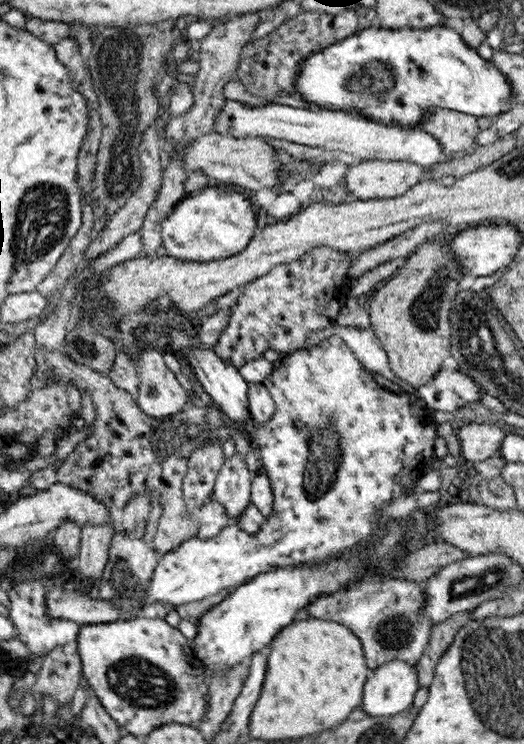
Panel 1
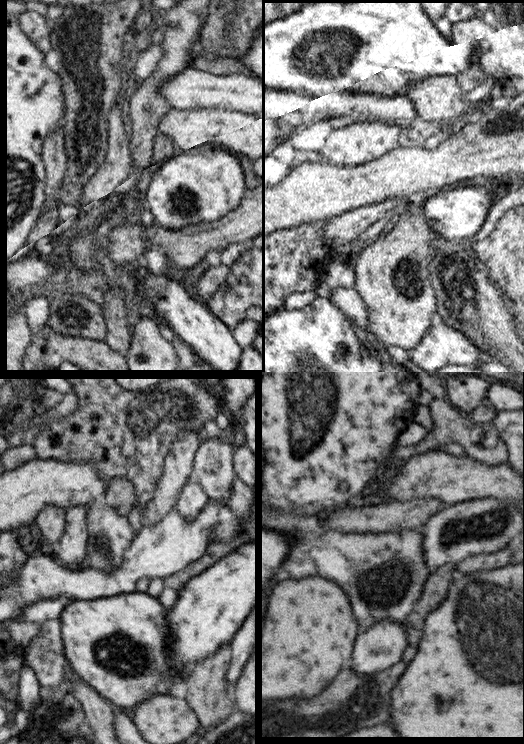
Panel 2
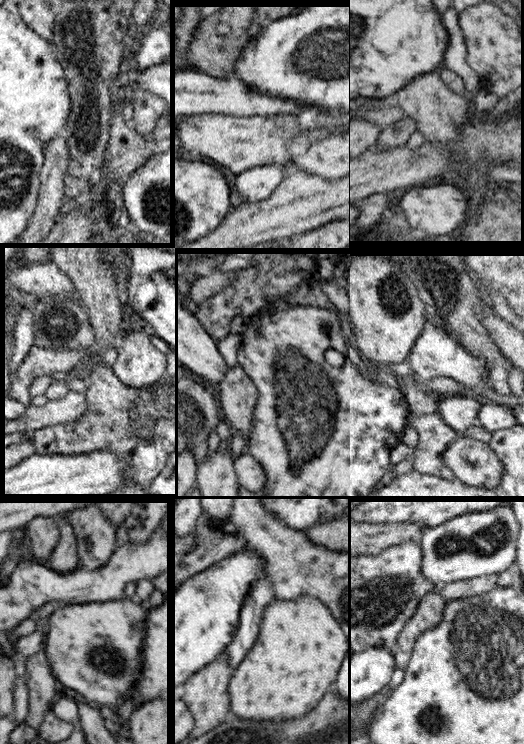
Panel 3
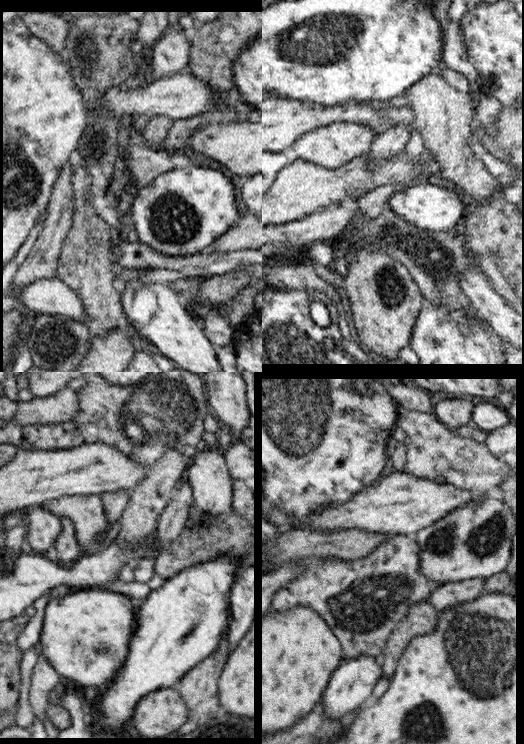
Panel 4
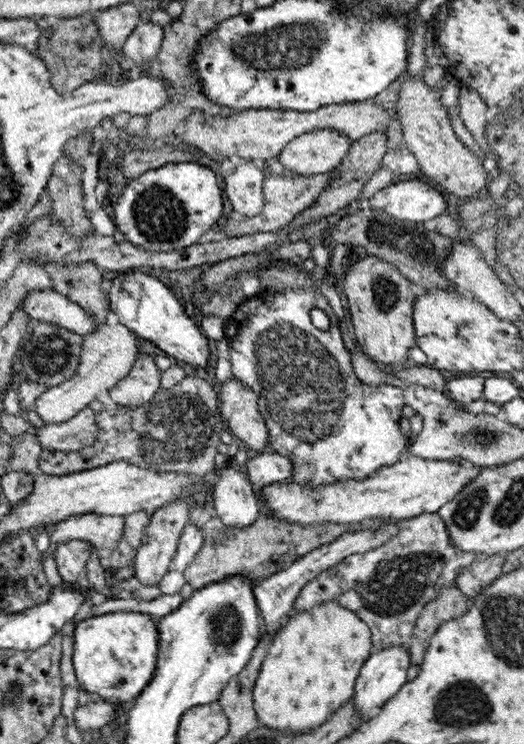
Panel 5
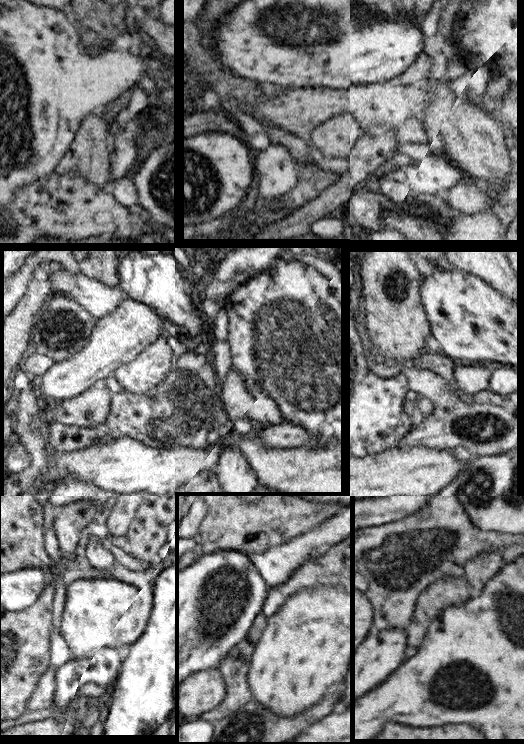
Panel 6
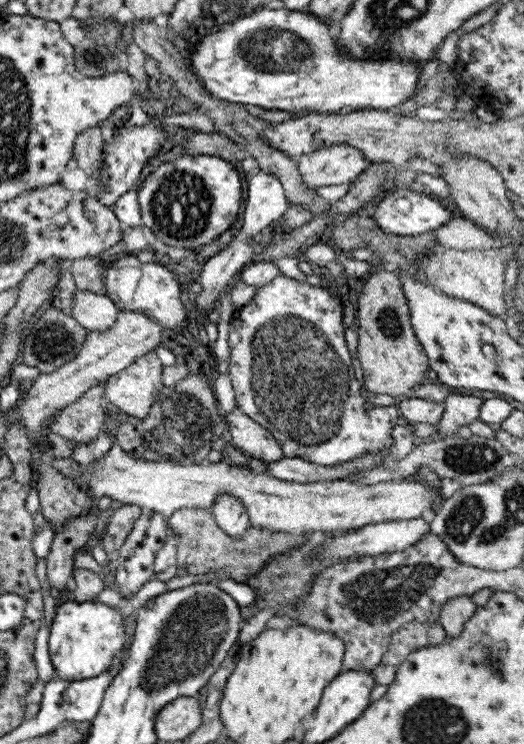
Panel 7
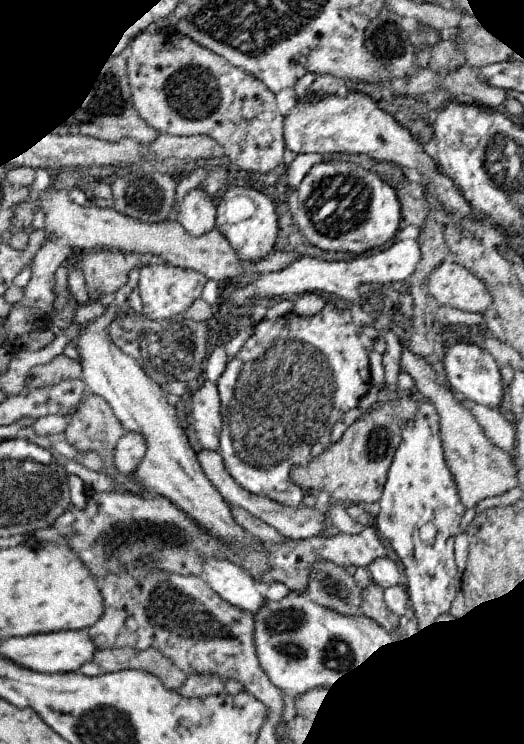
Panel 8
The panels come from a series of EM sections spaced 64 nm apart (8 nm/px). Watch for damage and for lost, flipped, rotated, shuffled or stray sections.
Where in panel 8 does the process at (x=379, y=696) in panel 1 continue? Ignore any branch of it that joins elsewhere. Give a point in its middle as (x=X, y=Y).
(x=66, y=651)

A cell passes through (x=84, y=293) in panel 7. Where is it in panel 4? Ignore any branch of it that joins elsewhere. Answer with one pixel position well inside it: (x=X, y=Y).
(x=50, y=295)

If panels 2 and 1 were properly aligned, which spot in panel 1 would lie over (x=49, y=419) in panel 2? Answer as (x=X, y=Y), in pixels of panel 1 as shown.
(x=70, y=443)

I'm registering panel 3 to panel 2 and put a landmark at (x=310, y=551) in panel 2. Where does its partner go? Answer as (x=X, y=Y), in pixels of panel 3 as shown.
(x=299, y=567)

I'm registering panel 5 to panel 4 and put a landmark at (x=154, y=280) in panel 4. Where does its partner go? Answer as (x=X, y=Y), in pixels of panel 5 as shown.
(x=144, y=279)

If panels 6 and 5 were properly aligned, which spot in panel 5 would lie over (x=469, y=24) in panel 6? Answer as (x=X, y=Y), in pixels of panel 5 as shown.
(x=447, y=36)

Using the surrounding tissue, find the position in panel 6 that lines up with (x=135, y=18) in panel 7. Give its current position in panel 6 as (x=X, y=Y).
(x=134, y=0)

